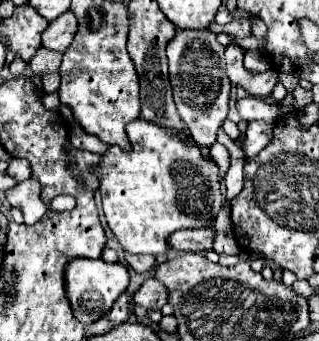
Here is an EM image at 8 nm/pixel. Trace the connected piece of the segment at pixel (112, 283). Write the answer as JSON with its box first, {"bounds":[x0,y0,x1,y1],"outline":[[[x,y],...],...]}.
{"bounds":[65,260,129,324],"outline":[[[73,260],[67,270],[65,270],[65,284],[67,284],[67,296],[73,308],[75,318],[81,324],[91,324],[95,320],[99,320],[101,316],[105,316],[105,312],[109,312],[109,308],[113,306],[113,302],[117,300],[117,296],[121,292],[127,290],[129,286],[129,268],[121,262],[117,264],[107,264],[103,260]]]}

